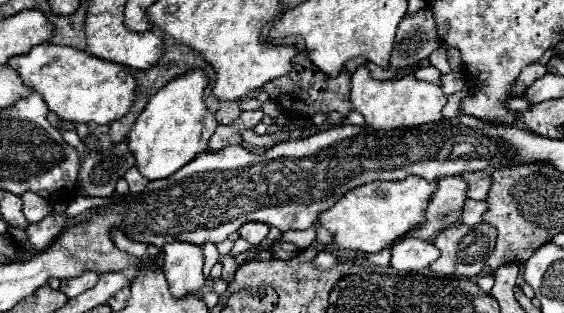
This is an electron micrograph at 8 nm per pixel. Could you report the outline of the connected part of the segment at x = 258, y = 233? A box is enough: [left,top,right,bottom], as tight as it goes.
[240,223,270,245]

